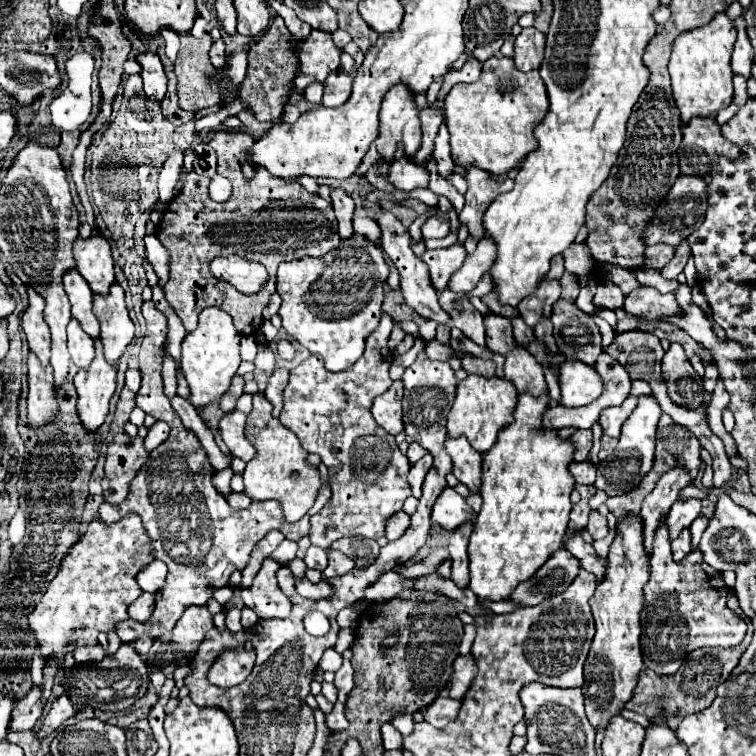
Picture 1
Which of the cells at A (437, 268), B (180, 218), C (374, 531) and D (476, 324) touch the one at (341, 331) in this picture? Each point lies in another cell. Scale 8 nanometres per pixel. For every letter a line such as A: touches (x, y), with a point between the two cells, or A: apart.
A: apart
B: touches (305, 256)
C: touches (354, 362)
D: apart

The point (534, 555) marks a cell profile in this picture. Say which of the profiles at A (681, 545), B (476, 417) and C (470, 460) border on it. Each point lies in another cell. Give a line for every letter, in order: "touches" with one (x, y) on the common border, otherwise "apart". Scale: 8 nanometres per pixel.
A: apart
B: touches (506, 426)
C: touches (482, 472)

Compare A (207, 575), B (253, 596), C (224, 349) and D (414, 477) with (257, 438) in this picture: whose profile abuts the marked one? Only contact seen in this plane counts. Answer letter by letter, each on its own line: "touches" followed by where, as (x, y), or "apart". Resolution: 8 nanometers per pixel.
A: touches (281, 509)
B: apart
C: apart
D: apart

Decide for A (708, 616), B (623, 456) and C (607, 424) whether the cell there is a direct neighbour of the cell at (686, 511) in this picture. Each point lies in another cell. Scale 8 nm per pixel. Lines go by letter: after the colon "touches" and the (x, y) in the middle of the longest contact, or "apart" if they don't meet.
A: touches (668, 528)
B: apart
C: apart

